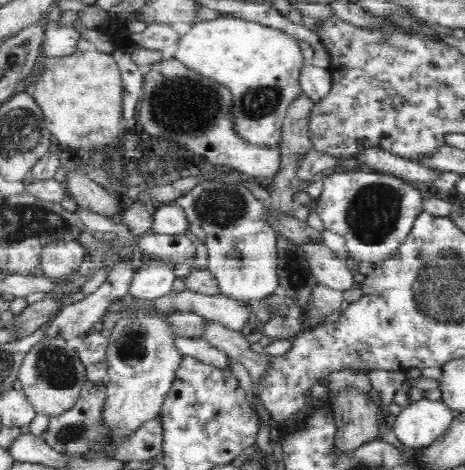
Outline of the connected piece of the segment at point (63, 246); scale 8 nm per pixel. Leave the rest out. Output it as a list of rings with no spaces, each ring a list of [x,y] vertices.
[[[67,242],[48,243],[43,248],[43,259],[40,260],[40,269],[49,278],[65,278],[71,276],[89,258],[88,250],[81,244]]]

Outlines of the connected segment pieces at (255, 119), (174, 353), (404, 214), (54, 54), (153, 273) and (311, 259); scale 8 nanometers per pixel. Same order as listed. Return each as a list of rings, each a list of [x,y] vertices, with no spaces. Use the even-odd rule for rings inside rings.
[[[223,15],[194,23],[181,35],[175,55],[176,60],[188,68],[231,90],[231,114],[239,136],[248,144],[278,149],[288,107],[302,94],[299,74],[304,58],[301,51],[298,39],[283,29]]]
[[[133,313],[120,319],[108,333],[108,380],[105,403],[101,410],[103,424],[111,436],[111,442],[120,444],[146,420],[152,420],[161,411],[164,399],[171,390],[176,369],[183,353],[176,349],[178,335],[172,333],[171,320],[167,316],[150,313]]]
[[[336,170],[322,182],[322,196],[314,200],[316,211],[328,231],[345,239],[349,257],[362,266],[380,264],[395,255],[422,212],[420,192],[398,176]]]
[[[49,21],[45,25],[42,53],[47,61],[71,55],[78,50],[76,46],[82,38],[82,34],[72,23],[60,26],[56,21]]]
[[[145,259],[136,268],[128,293],[135,299],[148,300],[167,295],[177,278],[174,270],[164,262]]]
[[[308,242],[308,244],[300,245],[300,257],[308,261],[312,276],[330,288],[344,291],[356,286],[354,276],[345,260],[338,259],[328,250],[325,244],[319,242]]]

